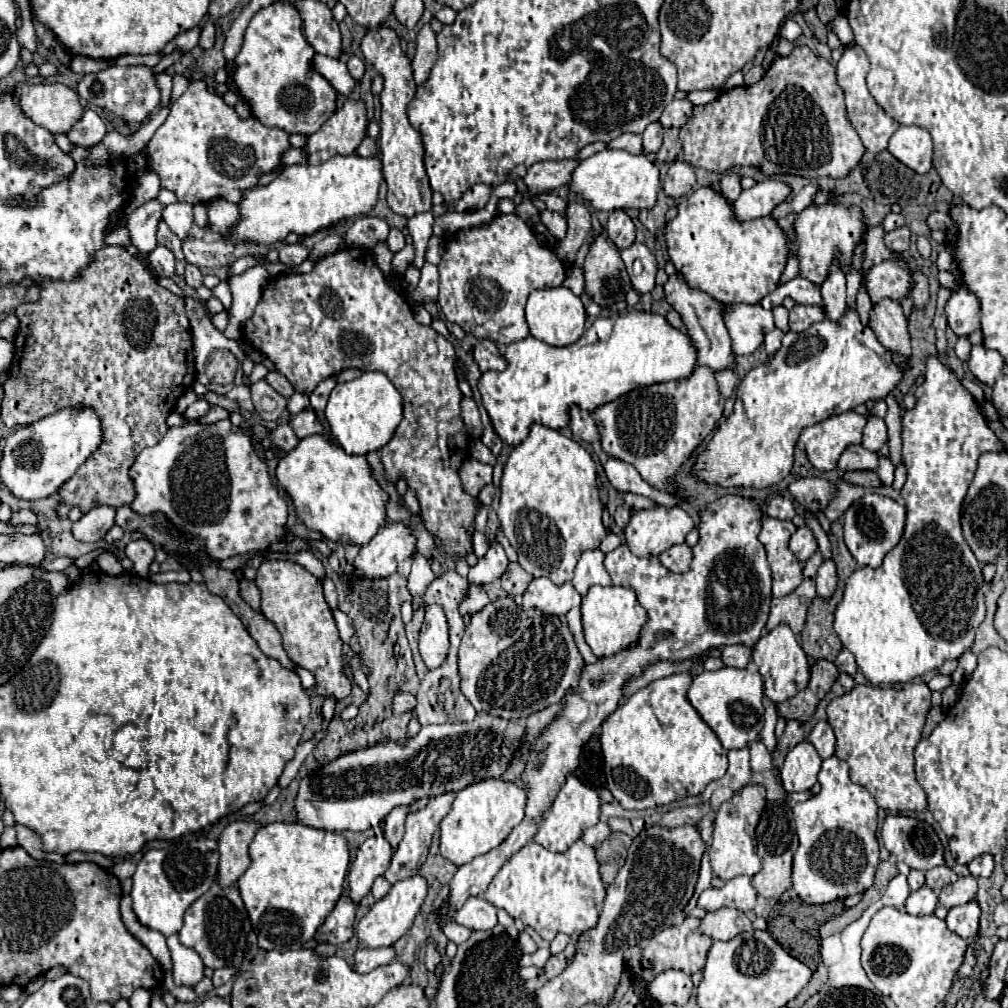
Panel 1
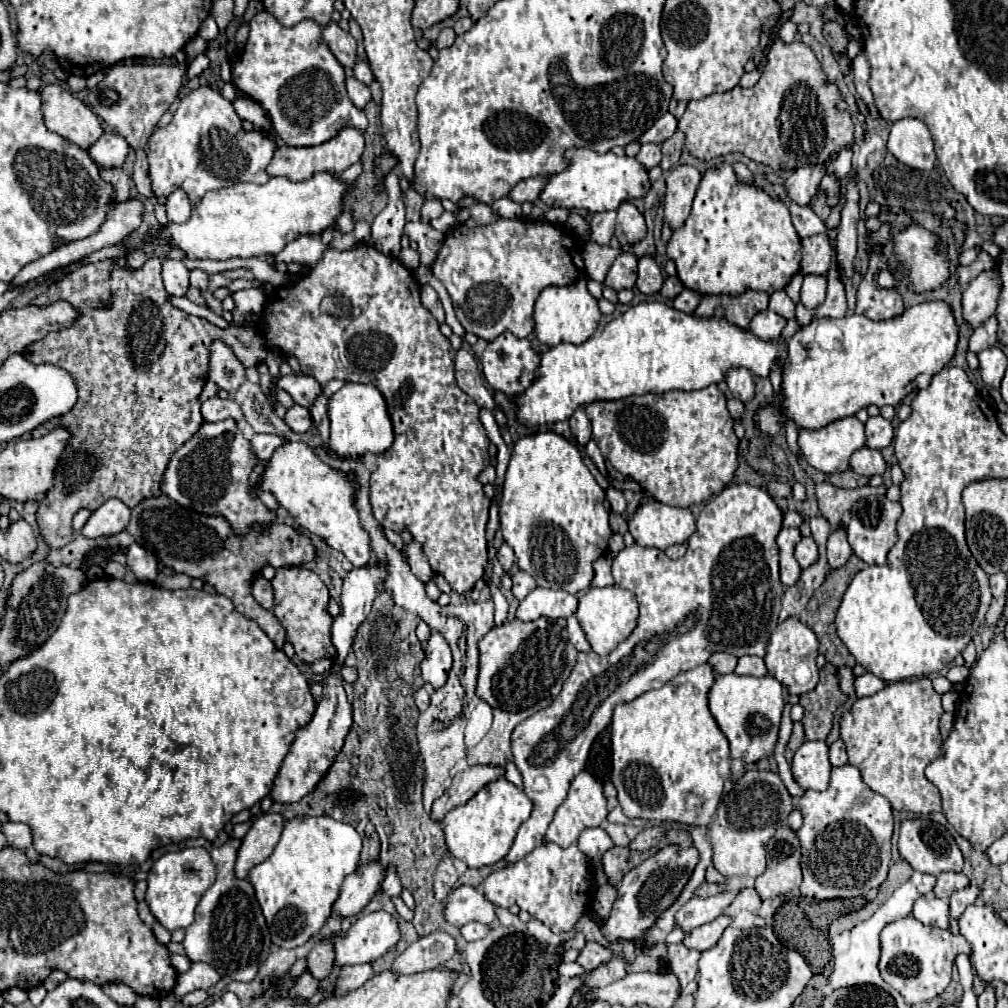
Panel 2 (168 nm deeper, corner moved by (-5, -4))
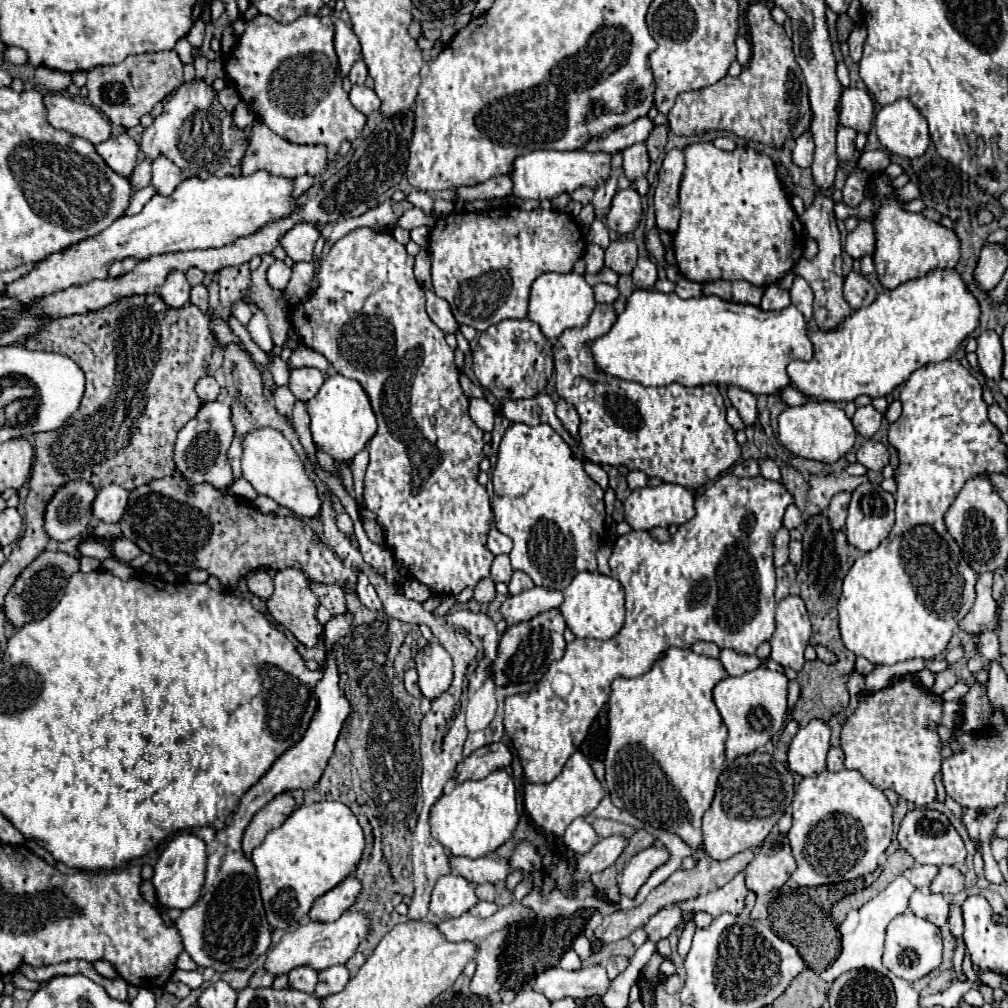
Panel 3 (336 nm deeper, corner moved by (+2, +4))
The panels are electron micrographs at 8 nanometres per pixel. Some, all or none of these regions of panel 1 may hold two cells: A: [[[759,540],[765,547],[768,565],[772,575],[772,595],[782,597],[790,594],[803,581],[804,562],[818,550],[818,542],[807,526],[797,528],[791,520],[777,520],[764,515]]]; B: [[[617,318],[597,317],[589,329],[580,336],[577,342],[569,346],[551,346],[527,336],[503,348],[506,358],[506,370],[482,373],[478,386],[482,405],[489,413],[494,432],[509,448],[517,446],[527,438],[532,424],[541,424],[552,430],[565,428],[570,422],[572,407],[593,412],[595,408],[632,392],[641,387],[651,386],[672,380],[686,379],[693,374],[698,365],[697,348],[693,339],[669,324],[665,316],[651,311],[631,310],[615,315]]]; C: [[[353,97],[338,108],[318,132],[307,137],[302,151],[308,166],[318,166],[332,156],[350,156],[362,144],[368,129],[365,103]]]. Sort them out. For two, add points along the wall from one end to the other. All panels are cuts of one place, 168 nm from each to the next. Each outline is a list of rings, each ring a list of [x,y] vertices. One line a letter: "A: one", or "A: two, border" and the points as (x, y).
A: two, border (797, 528), (789, 537), (788, 547), (802, 564)
B: one
C: one

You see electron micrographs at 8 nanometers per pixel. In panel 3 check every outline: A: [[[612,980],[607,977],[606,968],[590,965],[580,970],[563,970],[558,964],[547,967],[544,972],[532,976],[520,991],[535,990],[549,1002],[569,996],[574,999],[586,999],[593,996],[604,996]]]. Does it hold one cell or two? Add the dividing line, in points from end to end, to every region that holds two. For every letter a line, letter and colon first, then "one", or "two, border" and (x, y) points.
A: one

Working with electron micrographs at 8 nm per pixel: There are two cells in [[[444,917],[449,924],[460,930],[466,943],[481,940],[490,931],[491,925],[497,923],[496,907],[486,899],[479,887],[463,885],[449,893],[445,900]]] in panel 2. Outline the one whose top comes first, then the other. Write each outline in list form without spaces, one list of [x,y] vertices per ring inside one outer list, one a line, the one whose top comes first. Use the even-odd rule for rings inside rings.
[[[467,885],[449,893],[445,900],[444,917],[458,929],[470,922],[485,926],[497,923],[495,904],[486,899],[479,887]]]
[[[470,922],[465,926],[460,927],[460,934],[462,935],[466,943],[481,940],[482,937],[486,936],[486,933],[490,931],[491,926],[485,926],[478,922]]]

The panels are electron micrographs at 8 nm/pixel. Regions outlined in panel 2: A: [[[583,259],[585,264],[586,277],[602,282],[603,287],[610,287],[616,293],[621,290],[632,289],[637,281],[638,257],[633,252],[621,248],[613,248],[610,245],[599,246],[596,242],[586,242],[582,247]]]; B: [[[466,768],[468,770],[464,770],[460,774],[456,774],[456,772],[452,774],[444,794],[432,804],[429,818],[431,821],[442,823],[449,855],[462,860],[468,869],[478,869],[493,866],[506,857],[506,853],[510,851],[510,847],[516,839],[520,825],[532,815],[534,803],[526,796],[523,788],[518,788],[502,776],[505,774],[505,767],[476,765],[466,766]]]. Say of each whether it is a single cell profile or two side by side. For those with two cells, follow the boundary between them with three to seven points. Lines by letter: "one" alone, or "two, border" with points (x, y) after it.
A: two, border (624, 250), (609, 265), (602, 281)
B: two, border (501, 776), (486, 783), (463, 804), (454, 807), (441, 822)

